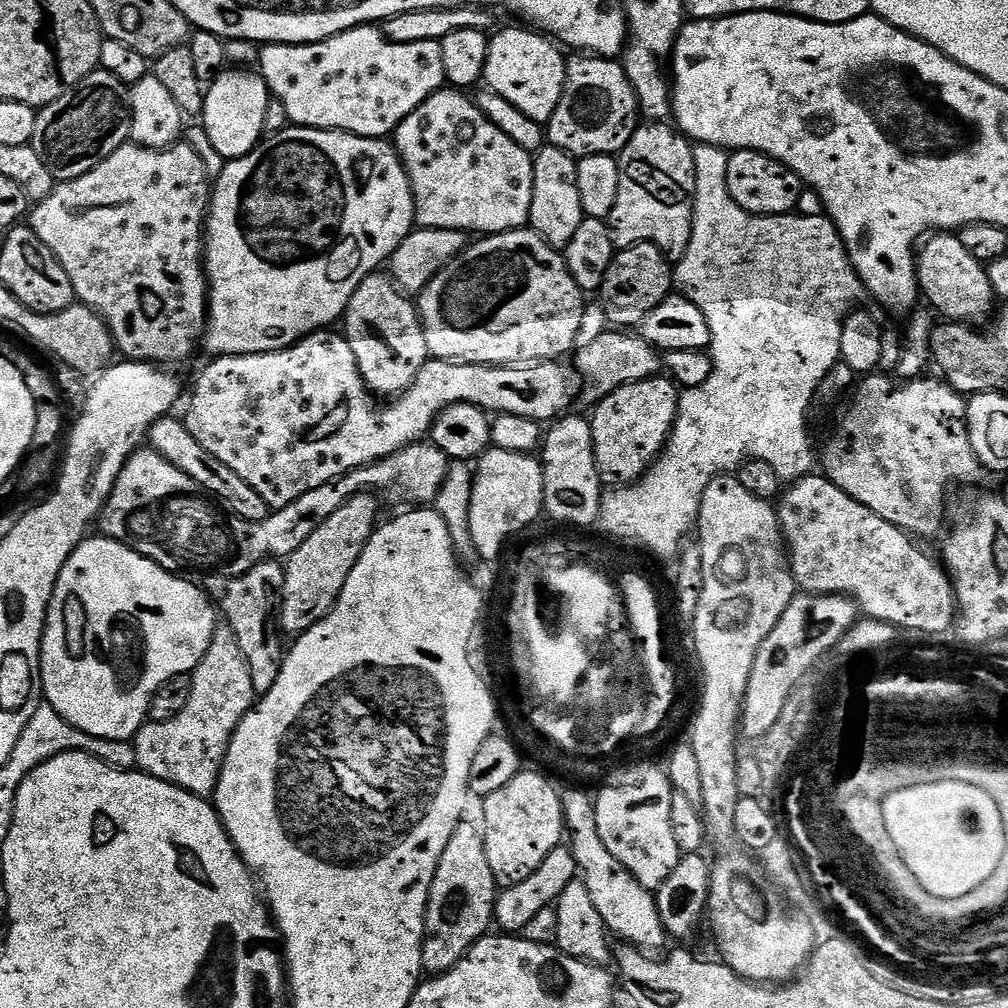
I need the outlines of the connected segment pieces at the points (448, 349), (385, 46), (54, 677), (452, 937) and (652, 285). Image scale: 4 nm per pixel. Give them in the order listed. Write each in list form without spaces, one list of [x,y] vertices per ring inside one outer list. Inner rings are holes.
[[[527,227],[488,234],[477,240],[477,244],[469,243],[462,255],[447,264],[419,293],[418,311],[429,353],[438,360],[497,366],[556,362],[568,351],[571,353],[577,347],[576,339],[584,324],[586,296],[569,274],[563,255]]]
[[[361,26],[351,28],[345,32],[339,32],[337,36],[331,36],[325,40],[319,40],[313,44],[265,44],[260,48],[260,59],[258,61],[258,72],[264,77],[268,84],[268,91],[282,106],[286,106],[286,114],[289,121],[297,128],[330,128],[338,132],[349,132],[355,136],[365,136],[382,140],[391,137],[397,126],[426,98],[430,98],[434,93],[445,87],[444,67],[442,66],[442,46],[439,40],[434,42],[390,42],[384,37],[383,31],[376,26]]]
[[[96,534],[96,537],[91,540],[91,538],[85,538],[81,540],[79,546],[72,551],[70,554],[70,558],[66,563],[62,566],[62,570],[58,574],[58,582],[54,586],[54,594],[52,595],[52,601],[50,602],[50,606],[48,607],[48,616],[44,619],[44,637],[42,638],[42,642],[40,643],[40,683],[42,685],[42,696],[47,703],[50,703],[54,706],[54,710],[58,714],[62,714],[62,718],[66,718],[66,722],[70,722],[77,728],[78,730],[82,730],[86,734],[90,734],[91,736],[96,736],[99,740],[127,740],[131,741],[133,737],[136,735],[136,732],[139,731],[141,727],[148,720],[148,707],[150,706],[150,702],[154,698],[154,694],[158,690],[158,686],[162,686],[162,682],[170,682],[170,678],[174,678],[175,676],[186,676],[193,673],[198,665],[202,662],[202,658],[206,654],[206,650],[212,644],[212,639],[214,638],[214,634],[216,633],[218,627],[218,612],[212,609],[212,604],[208,601],[208,596],[203,592],[202,589],[199,588],[196,584],[191,584],[191,579],[185,578],[183,575],[167,572],[165,568],[160,564],[155,564],[153,560],[150,558],[146,558],[142,554],[138,554],[134,549],[128,548],[122,542],[118,542],[117,540],[109,540],[107,536],[103,534]]]
[[[468,818],[461,820],[454,834],[450,834],[450,842],[446,842],[446,850],[442,850],[438,870],[430,886],[428,905],[424,911],[424,972],[428,974],[449,972],[482,937],[489,935],[494,924],[498,881],[494,870],[490,870],[490,862],[486,858],[481,825],[471,824],[470,820]]]
[[[631,244],[629,248],[621,248],[616,253],[616,257],[612,260],[610,270],[604,279],[604,287],[602,289],[602,297],[604,296],[604,312],[608,315],[609,325],[612,326],[628,326],[624,324],[632,324],[638,326],[642,322],[642,318],[646,318],[646,314],[650,314],[650,310],[654,310],[654,306],[661,304],[674,288],[674,268],[664,252],[653,244]]]

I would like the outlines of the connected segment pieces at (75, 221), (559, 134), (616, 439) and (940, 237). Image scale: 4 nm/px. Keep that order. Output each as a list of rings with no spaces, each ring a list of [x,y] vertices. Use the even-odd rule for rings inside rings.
[[[177,142],[171,144],[168,148],[144,148],[141,144],[126,143],[118,150],[114,150],[114,154],[110,154],[110,158],[106,158],[98,166],[94,166],[94,170],[90,170],[86,174],[82,174],[78,178],[73,180],[66,180],[57,183],[53,188],[52,193],[42,201],[39,201],[31,209],[30,212],[30,226],[34,230],[34,234],[38,234],[38,238],[42,238],[42,242],[45,246],[52,251],[54,258],[58,258],[58,262],[62,266],[62,270],[66,270],[66,274],[70,278],[70,282],[74,286],[76,291],[76,298],[79,303],[86,305],[88,308],[92,308],[95,312],[99,312],[104,318],[105,324],[108,325],[109,330],[112,332],[112,339],[115,347],[118,349],[121,357],[127,358],[132,362],[147,362],[157,366],[176,366],[172,364],[180,364],[183,360],[188,360],[192,356],[192,351],[198,348],[198,341],[203,337],[204,329],[206,327],[206,321],[208,319],[208,282],[206,279],[206,273],[204,270],[204,245],[206,240],[206,221],[208,219],[208,206],[210,203],[210,177],[206,174],[206,166],[202,166],[202,158],[198,158],[198,154],[187,142]]]
[[[595,54],[567,57],[566,82],[558,110],[546,125],[546,140],[574,157],[611,156],[620,153],[638,127],[639,98],[619,59]]]
[[[671,379],[639,380],[614,390],[591,409],[594,458],[601,481],[608,486],[635,484],[664,450],[676,421],[677,385]]]
[[[936,234],[923,241],[916,262],[916,276],[920,280],[923,299],[948,322],[980,322],[983,316],[994,312],[994,293],[985,265],[975,260],[962,246],[959,235]],[[940,312],[941,314],[940,314]]]

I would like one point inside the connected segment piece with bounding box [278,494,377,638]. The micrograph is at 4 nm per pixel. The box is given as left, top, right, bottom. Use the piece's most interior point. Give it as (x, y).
(314, 575)

